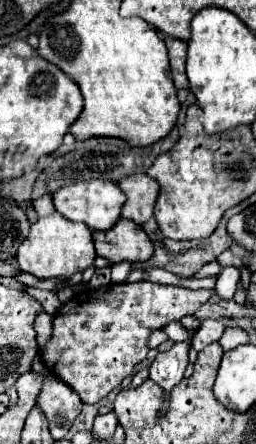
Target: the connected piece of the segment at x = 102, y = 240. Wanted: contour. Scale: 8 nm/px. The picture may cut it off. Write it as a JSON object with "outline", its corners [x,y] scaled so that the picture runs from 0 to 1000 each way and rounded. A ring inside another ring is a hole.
{"outline":[[[469,493],[422,520],[367,520],[375,570],[430,592],[555,592],[602,570],[602,552],[547,507],[500,493]]]}

